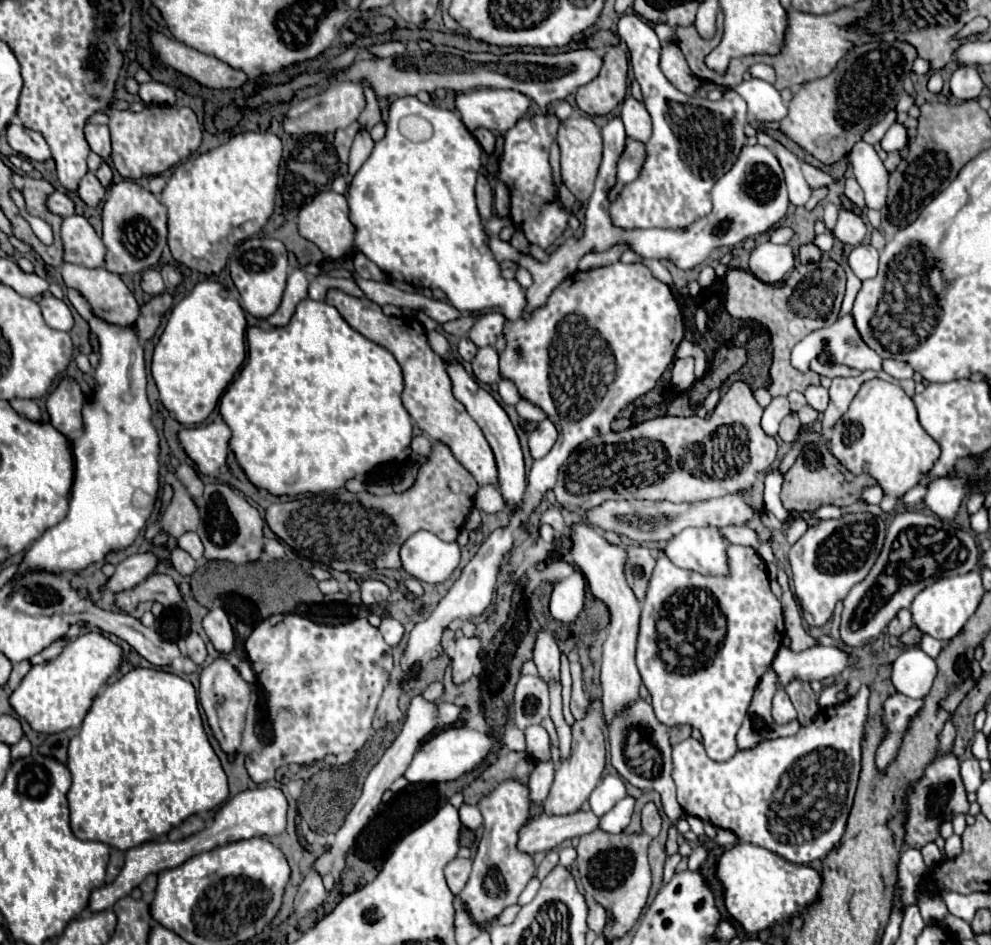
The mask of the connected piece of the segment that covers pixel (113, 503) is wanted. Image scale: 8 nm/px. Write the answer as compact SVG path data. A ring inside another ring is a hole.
M96 321L94 333L100 339L100 365L94 371L96 393L90 405L84 405L84 433L82 437L72 441L74 453L74 485L70 495L70 509L62 523L50 527L40 541L34 541L30 551L26 553L20 573L28 569L46 569L54 573L84 569L92 561L102 561L104 555L112 549L128 547L140 529L146 525L158 495L158 433L150 423L150 403L146 399L146 369L142 345L136 339L132 327L116 327L106 321Z

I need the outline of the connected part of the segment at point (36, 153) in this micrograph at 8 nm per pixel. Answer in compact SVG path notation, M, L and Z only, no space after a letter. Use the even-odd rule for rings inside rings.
M12 123L6 131L6 139L8 139L10 147L28 161L44 163L44 161L52 159L44 137L38 135L38 131L26 129L22 123Z

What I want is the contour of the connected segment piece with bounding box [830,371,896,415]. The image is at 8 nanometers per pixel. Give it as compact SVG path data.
M864 371L860 373L858 377L836 377L830 385L830 397L834 399L834 413L836 415L844 415L854 399L854 395L858 393L858 389L862 387L862 383L866 383L868 379L874 379L874 377L880 377L880 379L886 379L890 383L896 383L894 377L886 375L884 371Z

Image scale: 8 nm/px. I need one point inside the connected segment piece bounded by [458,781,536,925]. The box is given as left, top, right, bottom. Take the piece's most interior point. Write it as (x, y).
(500, 873)

